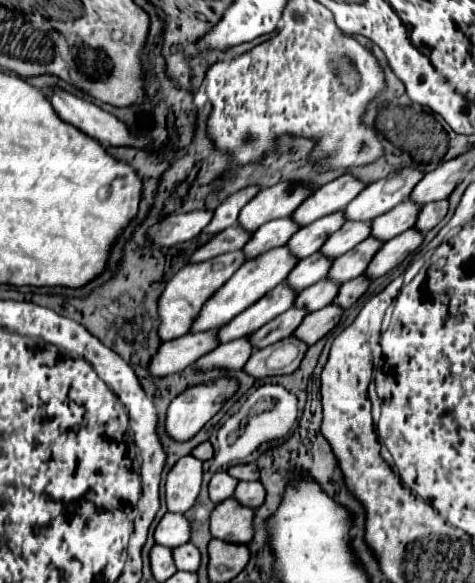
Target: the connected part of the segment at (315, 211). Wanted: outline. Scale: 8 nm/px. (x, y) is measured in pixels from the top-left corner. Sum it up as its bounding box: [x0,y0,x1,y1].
[291,175,365,227]

